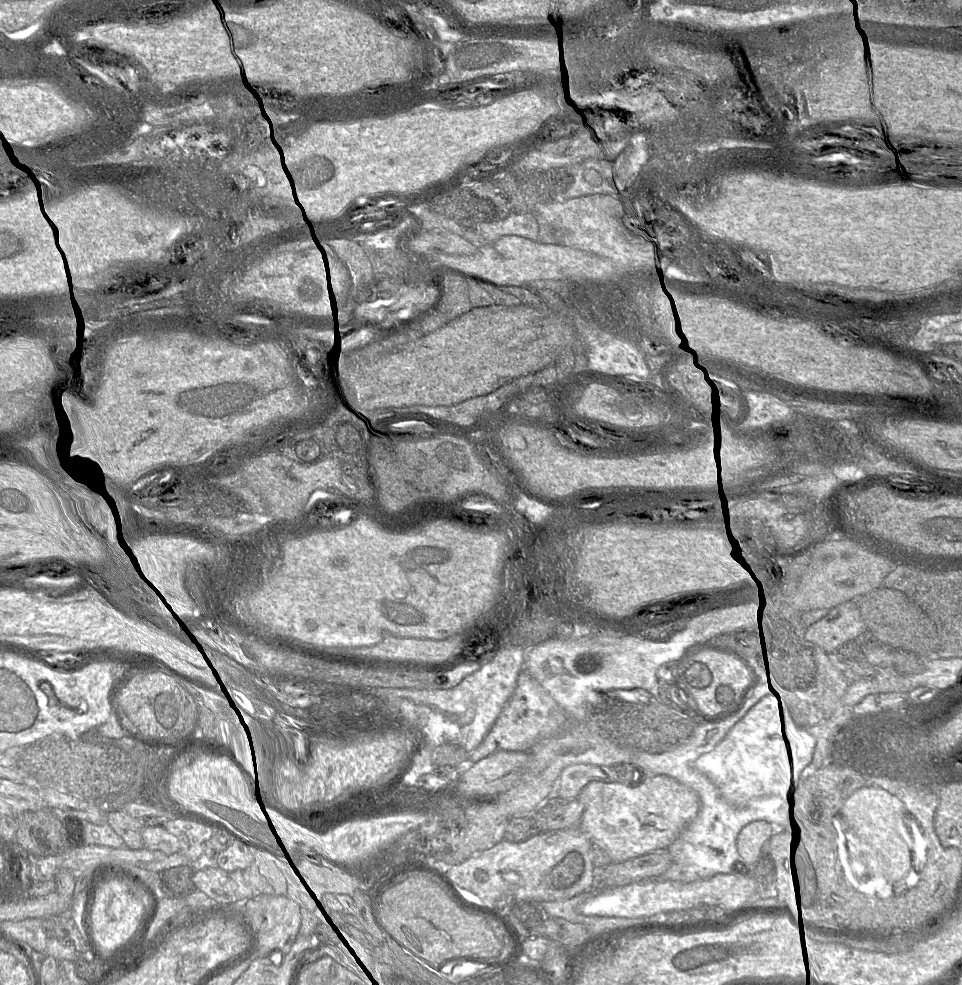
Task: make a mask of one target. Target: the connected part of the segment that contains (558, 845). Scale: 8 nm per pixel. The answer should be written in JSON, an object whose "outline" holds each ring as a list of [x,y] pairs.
{"outline":[[[668,776],[650,777],[640,782],[593,781],[580,791],[576,799],[583,804],[584,810],[574,827],[538,832],[520,842],[503,839],[456,865],[434,859],[430,854],[416,854],[411,865],[435,866],[450,880],[450,888],[457,889],[473,909],[479,909],[481,905],[496,905],[500,900],[542,902],[569,899],[579,894],[595,893],[591,886],[597,868],[666,849],[696,817],[700,808],[693,791]]]}

